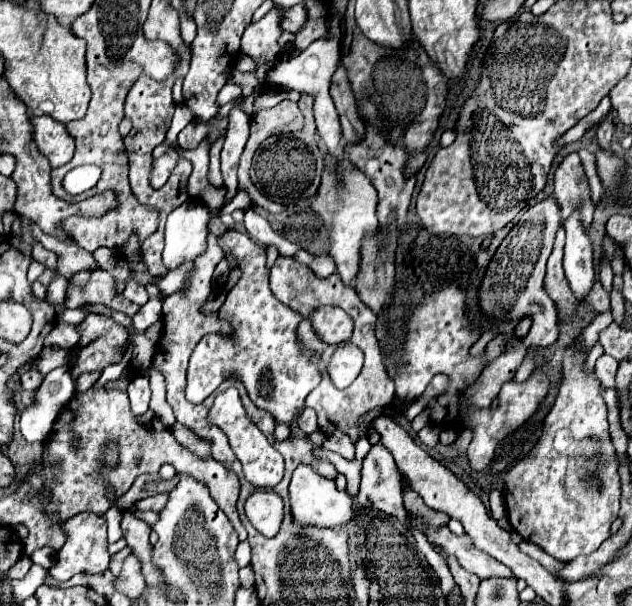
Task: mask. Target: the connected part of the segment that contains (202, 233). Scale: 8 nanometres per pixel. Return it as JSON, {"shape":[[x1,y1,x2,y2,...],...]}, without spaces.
{"shape":[[187,200,167,216,163,262,169,272,207,250,209,218,211,214,199,200]]}

